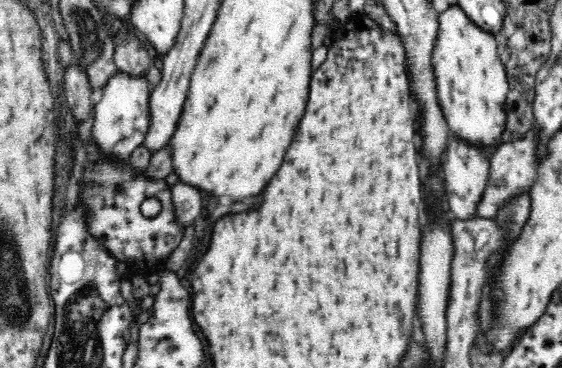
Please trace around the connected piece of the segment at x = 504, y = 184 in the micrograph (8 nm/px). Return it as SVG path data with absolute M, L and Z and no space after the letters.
M534 124L524 135L523 138L515 142L502 143L498 149L494 150L489 157L488 183L484 189L484 195L478 203L476 217L492 219L499 211L501 206L508 198L518 194L523 194L524 190L530 189L537 178L537 154L538 151L538 128Z

